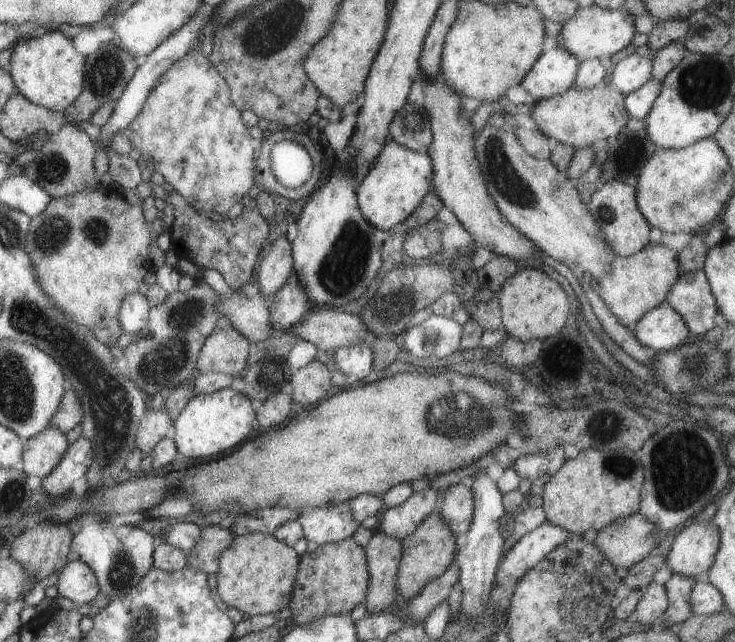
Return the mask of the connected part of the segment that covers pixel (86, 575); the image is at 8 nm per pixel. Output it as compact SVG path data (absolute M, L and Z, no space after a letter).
M68 562L58 576L56 583L60 597L71 600L80 607L95 600L100 586L94 572L84 562Z

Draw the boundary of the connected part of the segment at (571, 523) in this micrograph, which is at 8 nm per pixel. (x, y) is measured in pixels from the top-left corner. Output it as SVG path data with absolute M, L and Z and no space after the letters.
M586 448L574 460L566 461L544 486L545 518L574 536L588 530L600 531L618 519L639 513L644 480L640 452Z

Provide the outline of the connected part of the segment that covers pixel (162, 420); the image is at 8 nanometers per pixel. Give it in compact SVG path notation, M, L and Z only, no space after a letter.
M164 408L146 410L137 429L135 446L138 446L144 455L150 455L152 448L166 437L172 424L172 418L168 416L168 412Z

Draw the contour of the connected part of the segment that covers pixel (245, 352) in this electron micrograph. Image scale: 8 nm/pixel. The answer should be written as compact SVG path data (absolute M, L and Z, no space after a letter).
M225 327L214 330L206 338L198 354L196 371L205 374L220 372L239 376L247 366L251 341L236 328Z

